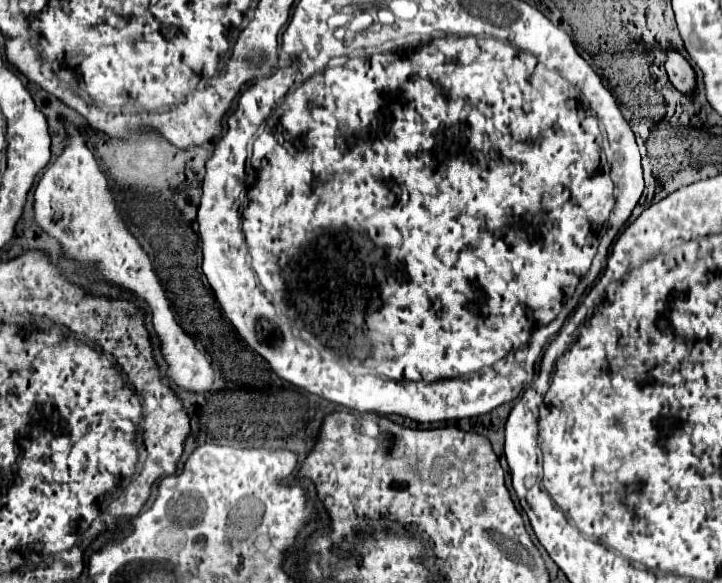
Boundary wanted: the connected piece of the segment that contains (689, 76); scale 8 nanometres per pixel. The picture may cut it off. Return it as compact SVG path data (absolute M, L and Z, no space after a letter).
M676 50L668 52L666 72L668 72L668 78L670 78L670 82L676 90L684 92L686 96L690 96L696 90L696 72L694 72L694 68Z

